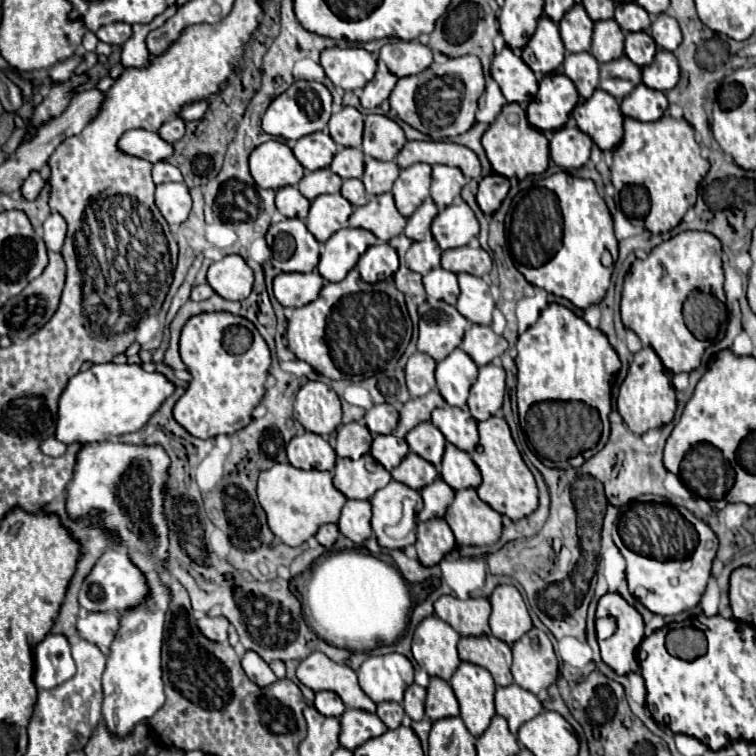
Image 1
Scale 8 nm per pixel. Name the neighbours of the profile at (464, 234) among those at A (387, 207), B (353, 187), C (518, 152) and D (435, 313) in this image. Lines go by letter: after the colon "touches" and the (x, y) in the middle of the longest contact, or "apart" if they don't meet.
A: apart
B: apart
C: apart
D: apart

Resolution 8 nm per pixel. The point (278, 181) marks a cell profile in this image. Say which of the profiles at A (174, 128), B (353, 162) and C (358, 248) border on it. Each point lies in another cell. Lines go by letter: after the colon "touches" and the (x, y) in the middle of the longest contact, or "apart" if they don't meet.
A: apart
B: apart
C: apart

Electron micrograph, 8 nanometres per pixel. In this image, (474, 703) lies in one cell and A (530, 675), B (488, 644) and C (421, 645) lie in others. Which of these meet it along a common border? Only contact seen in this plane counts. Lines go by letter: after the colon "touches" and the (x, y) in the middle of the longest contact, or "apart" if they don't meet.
A: apart
B: touches (484, 668)
C: touches (454, 671)

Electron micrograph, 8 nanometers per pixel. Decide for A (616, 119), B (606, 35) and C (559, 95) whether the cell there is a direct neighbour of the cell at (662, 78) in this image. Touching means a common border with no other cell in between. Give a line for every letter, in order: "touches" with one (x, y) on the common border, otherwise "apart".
A: apart
B: apart
C: apart

